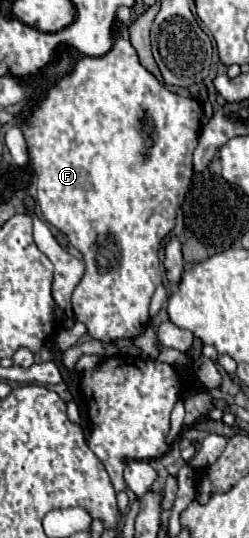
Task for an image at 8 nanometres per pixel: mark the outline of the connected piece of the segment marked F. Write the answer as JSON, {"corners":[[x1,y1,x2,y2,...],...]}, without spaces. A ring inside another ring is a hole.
{"corners":[[118,36,112,50,102,56,102,58,78,58,72,64,70,74,66,74,64,78,56,80,44,94,44,98,40,102,36,102,30,108,30,116,24,122,18,122,20,130,24,132,26,138,26,146,28,146,28,156,32,162,32,168,38,176,38,206,42,210,42,216,46,222,50,222,54,228,60,228,60,232,66,234,68,242,82,252,84,256,84,264,86,264,86,272,80,280,80,284,76,286,74,294,72,294,72,308,74,308,74,316,78,322,86,324,88,334,100,342,112,342,112,340,120,340,120,338,136,338,138,334,142,334,148,326,148,306,150,306,150,298,156,290,156,286,162,282,162,274,160,274,160,260,158,260,158,250,162,240,172,232,174,228,174,204,176,208,180,208,184,194,188,192,190,180,192,180,192,152,198,144,198,136,200,136,200,122,202,120,202,104,196,98,186,98,186,96,178,96,174,92,170,92,154,74,150,74,138,60,138,54,134,50,134,46,130,44,130,40,126,36]]}

